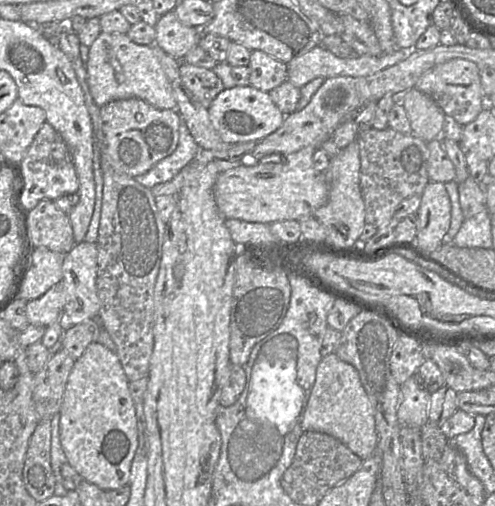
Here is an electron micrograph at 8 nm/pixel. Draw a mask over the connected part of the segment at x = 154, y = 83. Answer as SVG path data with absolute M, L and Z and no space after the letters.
M101 32L89 48L87 82L95 103L105 104L130 98L141 99L158 109L176 109L173 90L153 45L139 45L126 34Z

